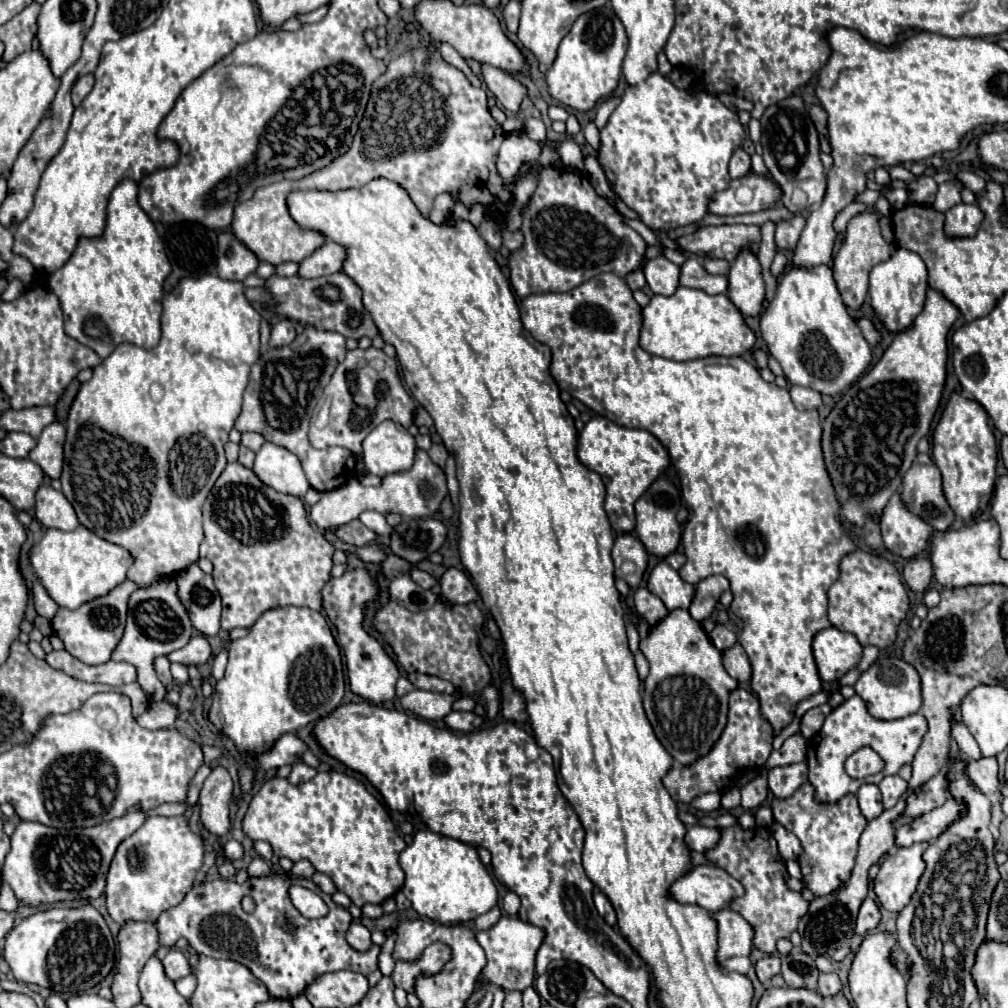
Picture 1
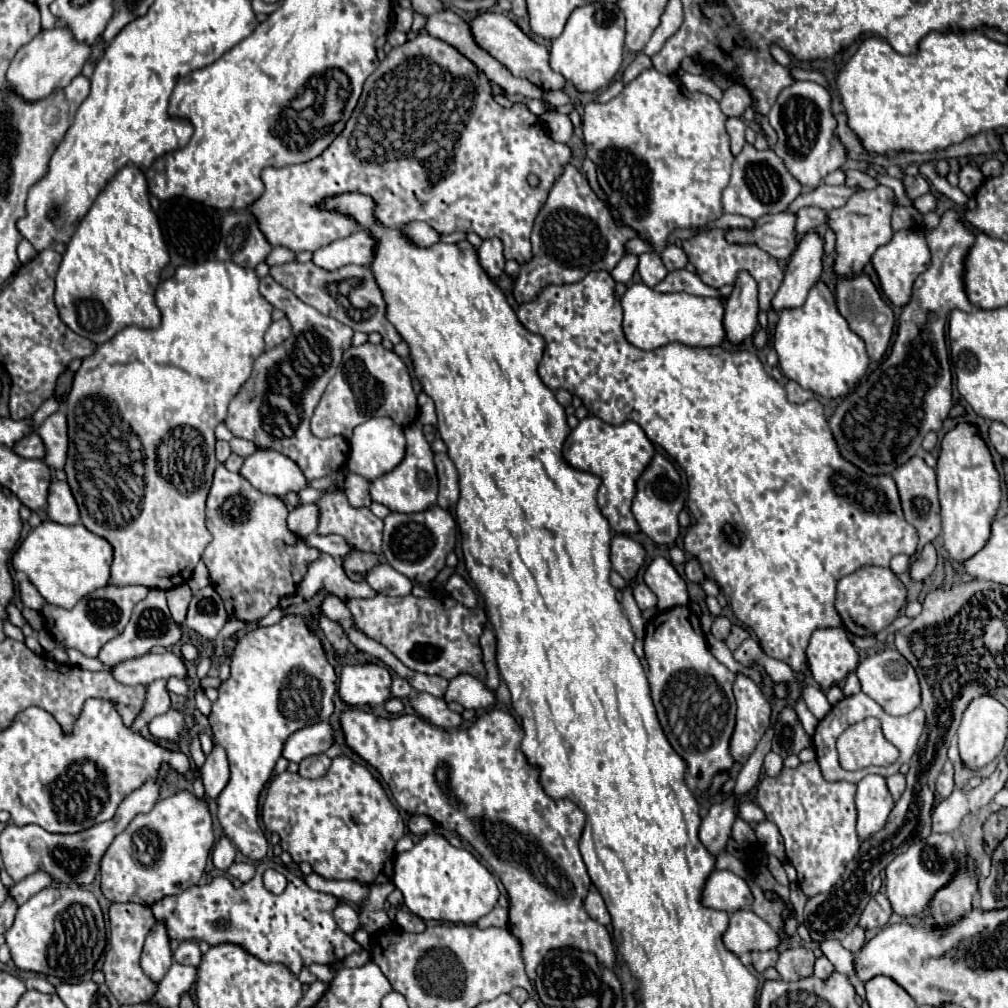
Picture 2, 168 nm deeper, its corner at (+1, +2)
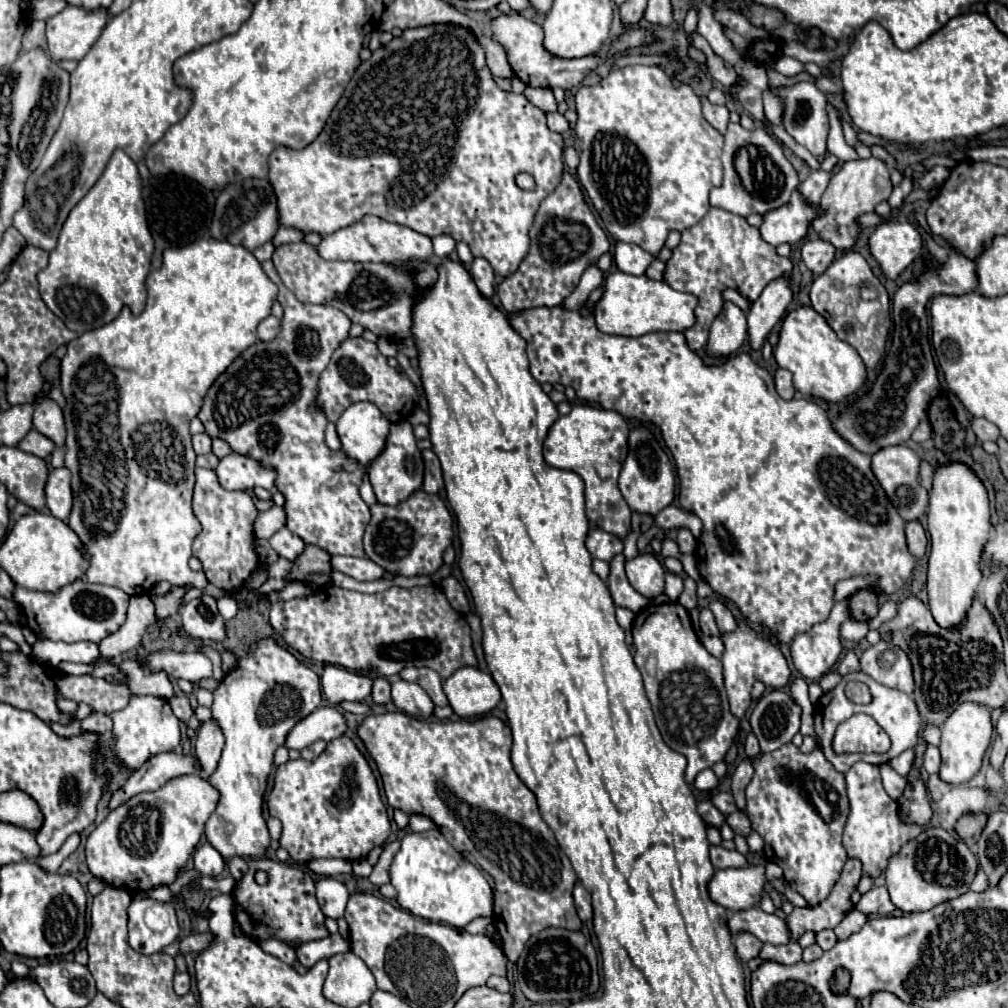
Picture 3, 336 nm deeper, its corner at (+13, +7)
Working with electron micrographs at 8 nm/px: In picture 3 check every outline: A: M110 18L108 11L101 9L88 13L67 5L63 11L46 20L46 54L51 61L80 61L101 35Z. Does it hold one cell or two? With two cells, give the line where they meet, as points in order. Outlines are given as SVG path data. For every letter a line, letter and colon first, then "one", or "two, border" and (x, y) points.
A: one

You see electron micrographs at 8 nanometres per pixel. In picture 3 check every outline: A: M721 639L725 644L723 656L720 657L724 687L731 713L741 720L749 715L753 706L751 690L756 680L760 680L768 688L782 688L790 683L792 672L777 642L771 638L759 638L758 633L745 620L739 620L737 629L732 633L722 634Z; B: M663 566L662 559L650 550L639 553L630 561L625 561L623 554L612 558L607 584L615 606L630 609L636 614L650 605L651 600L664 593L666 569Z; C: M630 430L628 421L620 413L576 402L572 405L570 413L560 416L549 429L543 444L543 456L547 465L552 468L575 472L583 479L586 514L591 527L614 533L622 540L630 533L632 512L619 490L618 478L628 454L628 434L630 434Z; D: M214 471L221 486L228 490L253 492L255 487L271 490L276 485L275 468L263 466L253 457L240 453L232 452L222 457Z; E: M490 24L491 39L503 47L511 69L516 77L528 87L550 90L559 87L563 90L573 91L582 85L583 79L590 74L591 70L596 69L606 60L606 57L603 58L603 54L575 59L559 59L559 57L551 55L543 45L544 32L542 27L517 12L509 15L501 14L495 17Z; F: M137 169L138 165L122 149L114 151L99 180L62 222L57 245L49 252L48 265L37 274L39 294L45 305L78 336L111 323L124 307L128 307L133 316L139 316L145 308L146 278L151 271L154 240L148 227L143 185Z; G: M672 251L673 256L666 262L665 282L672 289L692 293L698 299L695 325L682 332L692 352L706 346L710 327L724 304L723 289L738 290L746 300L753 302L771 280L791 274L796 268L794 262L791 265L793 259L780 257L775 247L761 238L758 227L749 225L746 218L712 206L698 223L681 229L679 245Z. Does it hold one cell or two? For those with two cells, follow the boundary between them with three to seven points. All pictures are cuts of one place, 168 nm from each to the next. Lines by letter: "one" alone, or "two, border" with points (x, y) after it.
A: one
B: two, border (626, 561), (623, 567), (628, 582), (650, 601)
C: one
D: one
E: one
F: one
G: one

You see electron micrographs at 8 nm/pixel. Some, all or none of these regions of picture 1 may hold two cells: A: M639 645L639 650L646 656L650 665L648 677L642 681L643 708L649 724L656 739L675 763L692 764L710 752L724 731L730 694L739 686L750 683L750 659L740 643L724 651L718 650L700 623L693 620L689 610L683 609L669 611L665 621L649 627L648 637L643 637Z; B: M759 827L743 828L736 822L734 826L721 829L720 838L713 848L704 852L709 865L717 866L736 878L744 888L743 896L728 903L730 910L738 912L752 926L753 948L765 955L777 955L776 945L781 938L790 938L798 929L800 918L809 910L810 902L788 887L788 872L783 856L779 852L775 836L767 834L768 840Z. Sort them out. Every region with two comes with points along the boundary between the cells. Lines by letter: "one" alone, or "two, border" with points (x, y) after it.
A: two, border (722, 651), (721, 660), (723, 667), (740, 685)
B: one

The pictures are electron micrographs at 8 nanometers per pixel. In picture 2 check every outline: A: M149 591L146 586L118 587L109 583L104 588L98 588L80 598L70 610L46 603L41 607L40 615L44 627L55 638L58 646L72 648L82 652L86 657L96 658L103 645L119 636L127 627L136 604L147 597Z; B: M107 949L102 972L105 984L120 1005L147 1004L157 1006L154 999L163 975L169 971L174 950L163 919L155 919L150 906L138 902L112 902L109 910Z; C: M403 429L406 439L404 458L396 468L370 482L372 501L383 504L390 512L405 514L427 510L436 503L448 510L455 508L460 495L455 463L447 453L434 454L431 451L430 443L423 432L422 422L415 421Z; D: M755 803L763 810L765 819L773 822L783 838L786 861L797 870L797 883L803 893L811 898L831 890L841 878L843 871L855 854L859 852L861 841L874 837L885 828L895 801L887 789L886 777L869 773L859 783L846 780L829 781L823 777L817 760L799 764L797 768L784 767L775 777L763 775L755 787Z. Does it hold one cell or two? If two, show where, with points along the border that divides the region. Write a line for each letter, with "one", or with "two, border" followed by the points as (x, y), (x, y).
A: one
B: two, border (156, 919), (147, 931), (142, 943), (139, 964), (157, 983)
C: two, border (434, 454), (432, 460), (437, 475), (437, 502)
D: two, border (856, 783), (853, 799), (857, 812), (855, 831), (860, 841)

